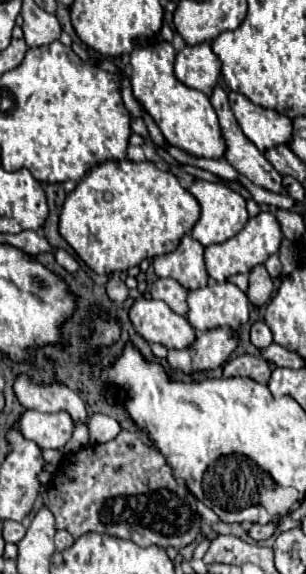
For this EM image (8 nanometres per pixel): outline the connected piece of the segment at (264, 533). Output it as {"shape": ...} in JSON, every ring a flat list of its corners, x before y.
{"shape":[[253,523,251,529,249,529,249,537,255,539,255,541,265,541,265,539,269,539,273,533,275,533,275,525,273,525,273,523,265,523,265,525]]}

